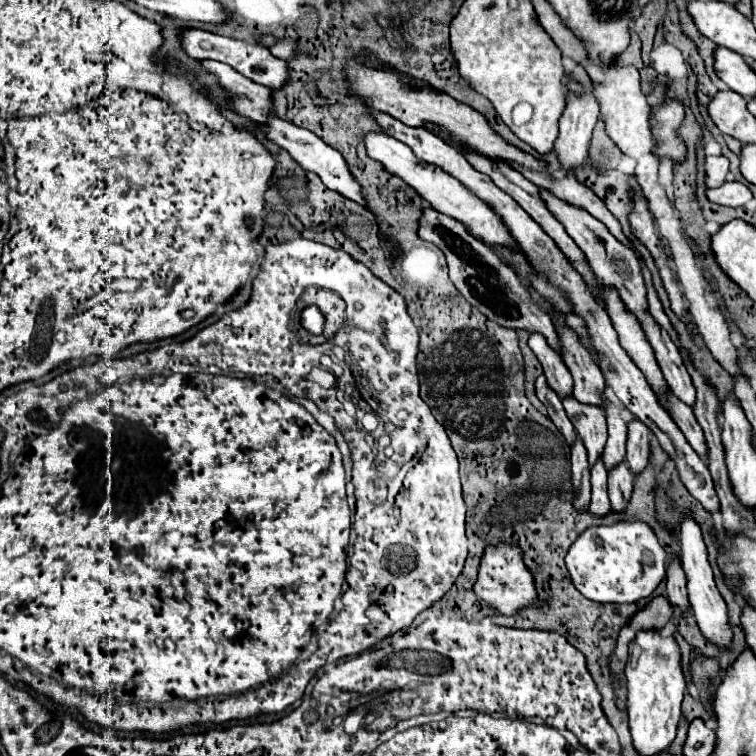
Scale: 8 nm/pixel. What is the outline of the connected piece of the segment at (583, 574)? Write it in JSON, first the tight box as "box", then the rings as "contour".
{"box":[565,522,667,602],"contour":[[[617,522],[611,526],[595,526],[585,530],[565,556],[567,572],[573,586],[589,600],[607,602],[639,602],[653,594],[665,578],[667,556],[657,542],[653,530],[643,522]]]}

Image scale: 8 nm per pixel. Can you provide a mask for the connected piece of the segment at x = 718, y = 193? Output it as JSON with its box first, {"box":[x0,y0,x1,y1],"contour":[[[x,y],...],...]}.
{"box":[705,182,753,208],"contour":[[[725,182],[723,186],[719,188],[713,188],[713,190],[707,190],[705,196],[713,202],[713,204],[719,204],[719,206],[731,206],[731,208],[739,208],[739,206],[745,206],[753,196],[749,192],[749,188],[741,182]]]}

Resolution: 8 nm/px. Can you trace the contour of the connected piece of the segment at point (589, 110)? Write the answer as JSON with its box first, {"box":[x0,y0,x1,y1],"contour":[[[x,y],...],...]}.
{"box":[553,66,599,174],"contour":[[[577,66],[575,72],[571,72],[571,76],[573,76],[573,80],[577,80],[583,86],[585,96],[573,96],[567,92],[567,108],[559,120],[559,138],[553,146],[553,152],[557,154],[561,166],[567,174],[571,174],[575,168],[581,168],[587,162],[591,134],[593,134],[593,128],[597,124],[597,116],[599,116],[599,104],[597,104],[597,100],[593,100],[595,98],[593,96],[593,82],[589,80],[583,66]]]}

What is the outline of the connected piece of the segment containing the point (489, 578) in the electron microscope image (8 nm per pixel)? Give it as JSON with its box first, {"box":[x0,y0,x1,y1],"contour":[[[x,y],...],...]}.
{"box":[475,544,539,616],"contour":[[[499,544],[499,546],[487,546],[481,566],[479,566],[479,578],[475,582],[475,594],[497,608],[499,612],[513,616],[515,612],[529,608],[529,606],[539,606],[539,598],[535,592],[533,576],[523,564],[523,552],[515,544]]]}

